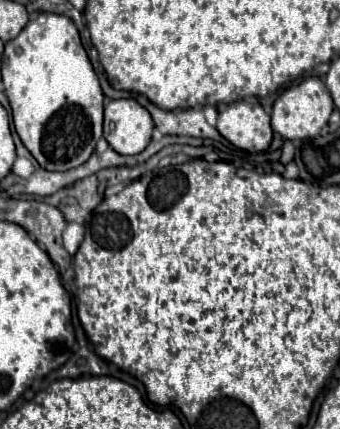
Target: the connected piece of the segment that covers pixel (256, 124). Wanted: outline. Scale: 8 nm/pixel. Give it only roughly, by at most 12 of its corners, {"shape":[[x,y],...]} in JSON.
{"shape":[[251,99],[221,107],[217,131],[245,151],[265,151],[269,115]]}

